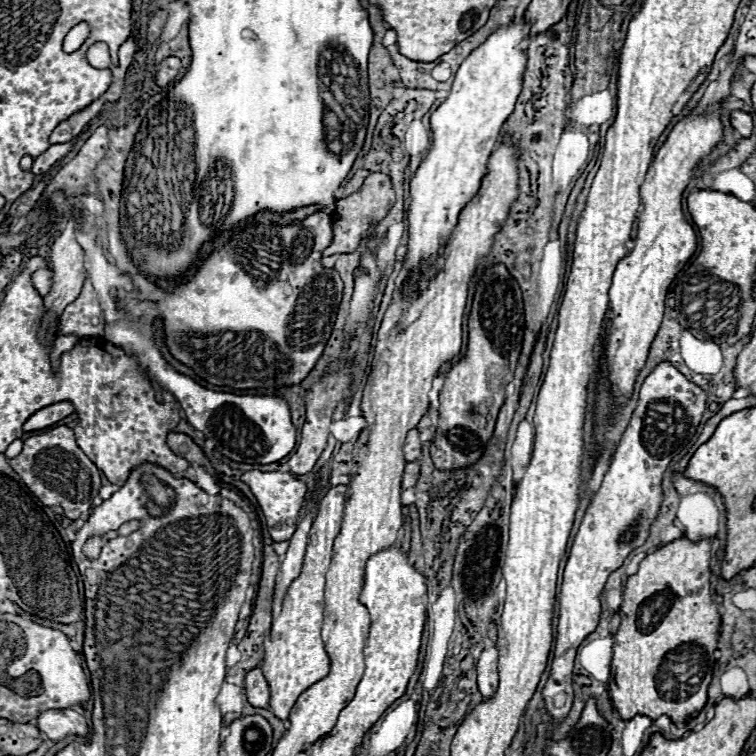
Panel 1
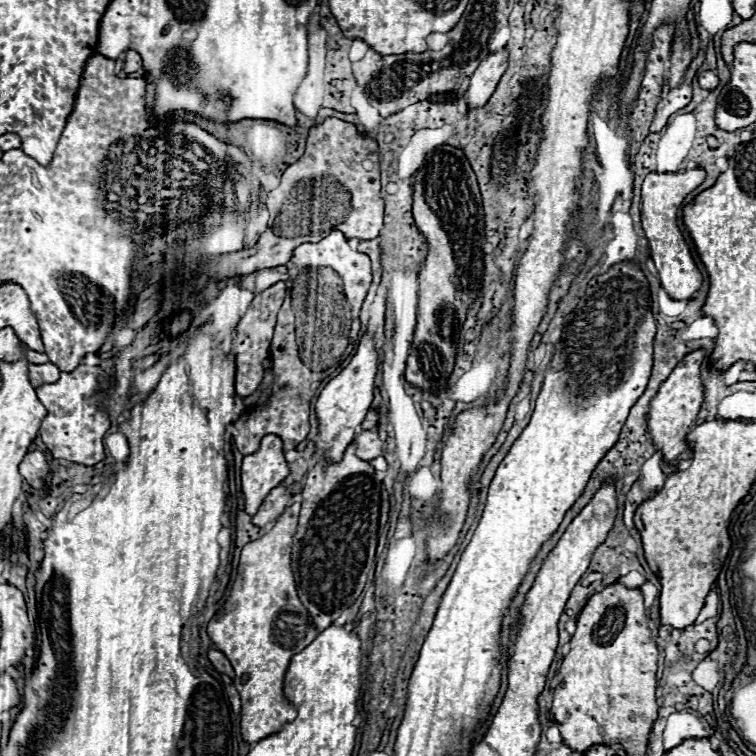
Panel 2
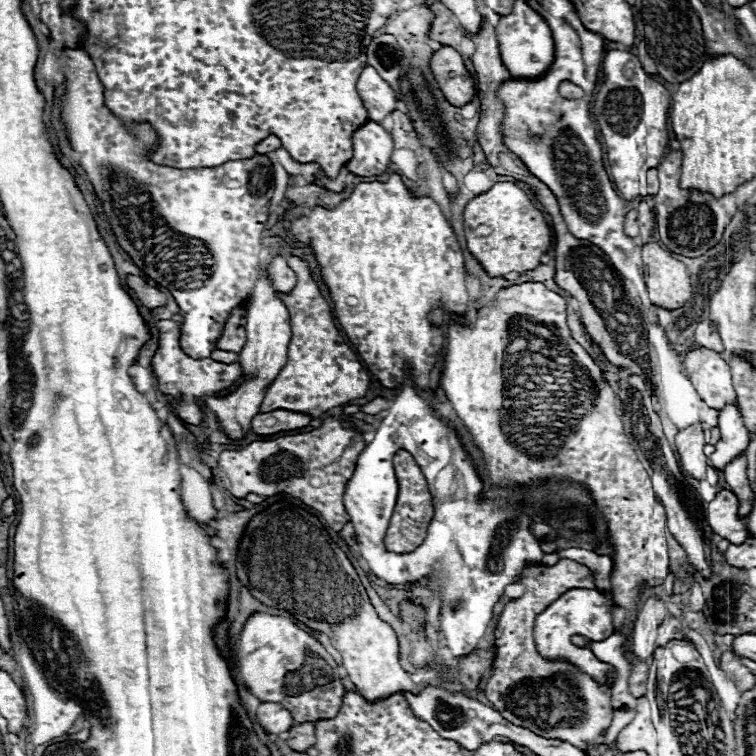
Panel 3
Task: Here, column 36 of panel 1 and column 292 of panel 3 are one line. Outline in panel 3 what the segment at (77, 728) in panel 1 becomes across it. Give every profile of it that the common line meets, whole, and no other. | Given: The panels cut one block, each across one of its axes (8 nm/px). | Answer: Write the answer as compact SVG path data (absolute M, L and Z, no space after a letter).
M264 702L264 704L258 708L256 714L258 714L258 722L260 722L260 724L266 728L266 732L270 732L270 734L288 732L288 730L292 728L292 724L294 724L292 714L290 714L286 708L274 704L274 702Z

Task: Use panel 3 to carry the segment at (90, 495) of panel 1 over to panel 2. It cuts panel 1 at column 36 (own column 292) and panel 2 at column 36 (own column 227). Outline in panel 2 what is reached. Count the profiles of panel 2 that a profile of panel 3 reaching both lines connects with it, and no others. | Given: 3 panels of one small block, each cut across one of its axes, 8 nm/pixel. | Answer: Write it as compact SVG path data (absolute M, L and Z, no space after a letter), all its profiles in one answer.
M28 452L20 462L20 474L34 486L48 476L48 462L42 452Z

